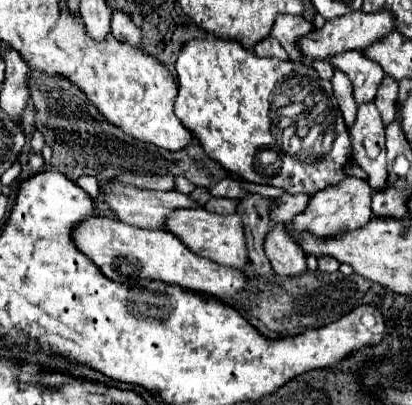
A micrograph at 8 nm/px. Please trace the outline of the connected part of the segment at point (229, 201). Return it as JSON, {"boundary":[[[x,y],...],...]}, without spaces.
{"boundary":[[[211,198],[205,204],[205,208],[215,210],[219,214],[229,214],[229,212],[237,212],[237,202],[239,200],[233,200],[233,198]]]}

